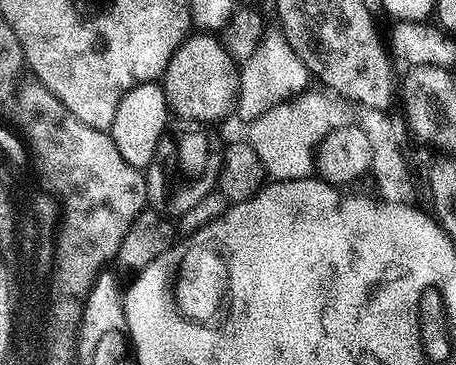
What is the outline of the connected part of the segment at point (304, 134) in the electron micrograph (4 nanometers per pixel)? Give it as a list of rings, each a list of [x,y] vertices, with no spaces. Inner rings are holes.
[[[319,91],[303,92],[292,100],[273,106],[273,110],[265,110],[261,118],[250,121],[249,147],[255,151],[272,181],[308,179],[316,171],[317,153],[323,140],[348,123],[347,112],[342,108],[344,105],[334,95]]]

